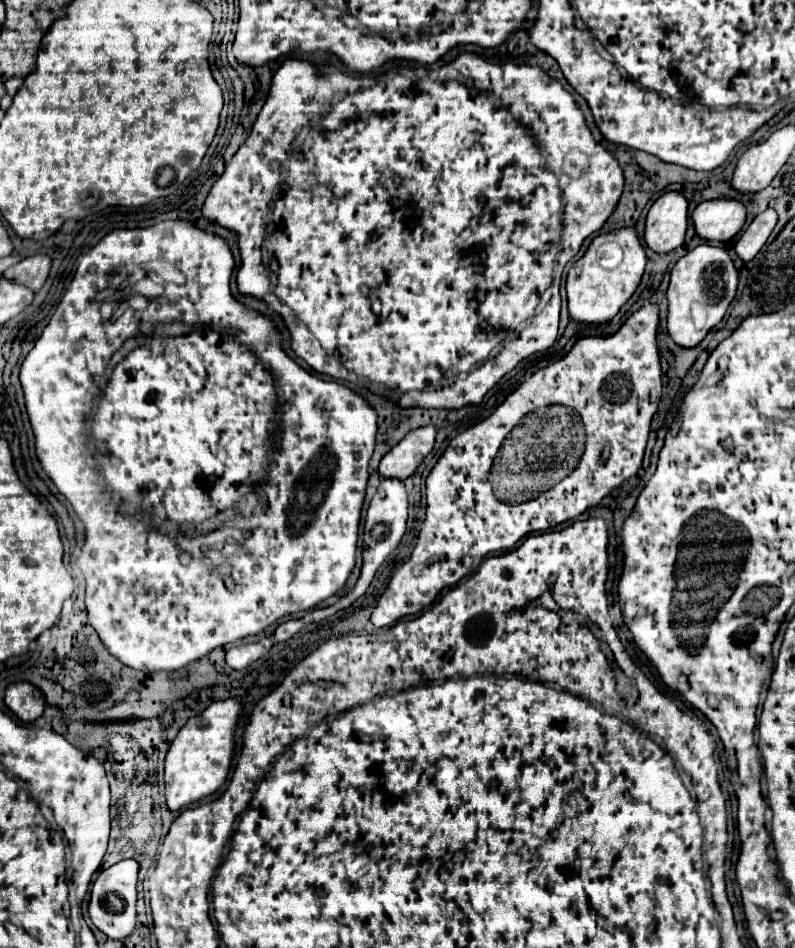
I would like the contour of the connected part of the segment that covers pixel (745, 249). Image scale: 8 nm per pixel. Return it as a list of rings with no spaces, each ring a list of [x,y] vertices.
[[[766,209],[764,213],[760,213],[750,225],[748,229],[740,235],[740,239],[736,241],[734,245],[734,251],[736,255],[744,261],[744,263],[750,263],[758,251],[764,247],[764,243],[768,241],[774,225],[778,221],[778,215],[774,209]]]

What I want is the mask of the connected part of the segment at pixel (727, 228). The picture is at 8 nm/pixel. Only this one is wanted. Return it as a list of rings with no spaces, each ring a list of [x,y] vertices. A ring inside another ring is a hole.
[[[704,201],[692,213],[696,235],[704,241],[728,243],[742,229],[746,207],[738,201]]]

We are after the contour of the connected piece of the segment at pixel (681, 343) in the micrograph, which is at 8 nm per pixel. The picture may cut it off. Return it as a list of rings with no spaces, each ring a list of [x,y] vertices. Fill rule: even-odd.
[[[700,245],[684,255],[670,273],[668,285],[668,335],[678,347],[696,347],[708,331],[722,321],[738,287],[738,271],[722,247]]]

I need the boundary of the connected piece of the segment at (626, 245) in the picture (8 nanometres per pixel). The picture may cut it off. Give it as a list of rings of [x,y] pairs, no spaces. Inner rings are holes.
[[[634,227],[626,229],[616,229],[612,233],[598,235],[588,251],[574,263],[574,267],[568,273],[568,313],[574,323],[590,323],[590,325],[600,325],[600,323],[610,323],[622,305],[634,295],[638,289],[642,275],[644,275],[644,265],[646,265],[646,255],[644,249],[636,237]],[[602,245],[614,245],[614,267],[604,267],[600,263],[598,249]]]

